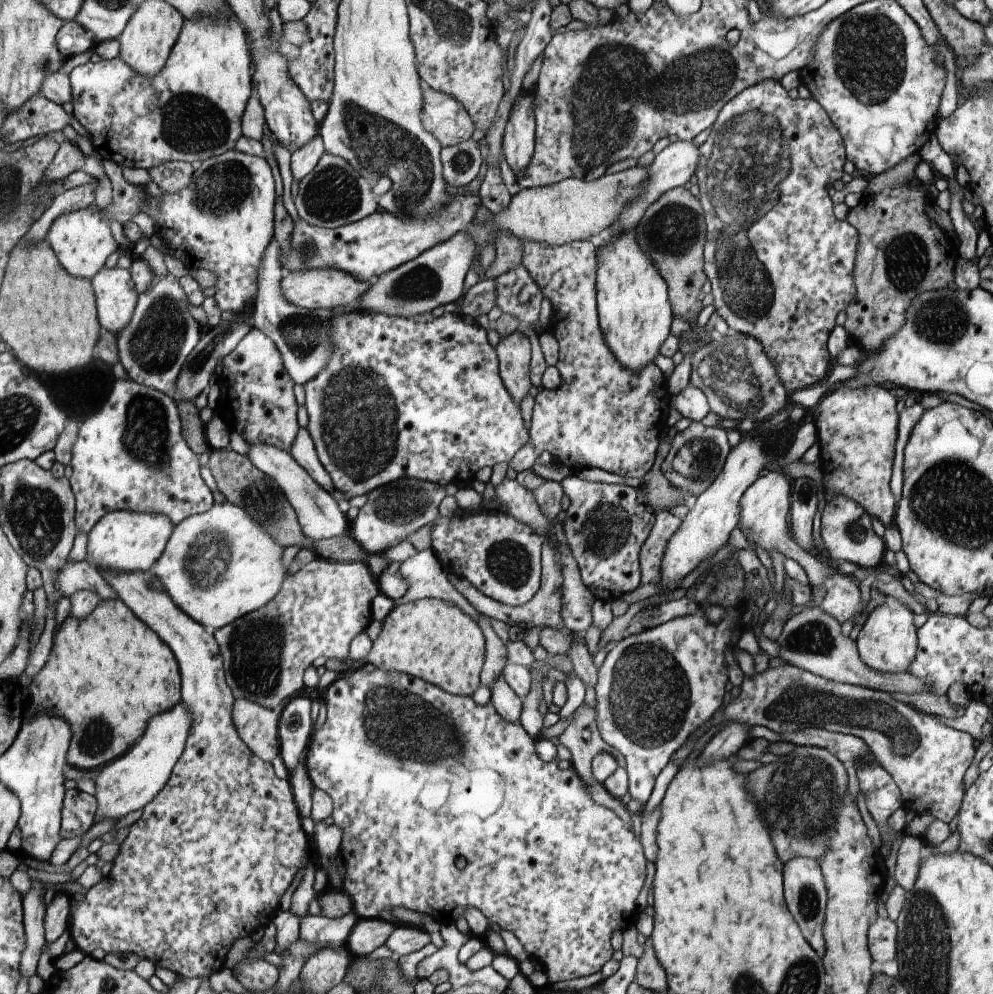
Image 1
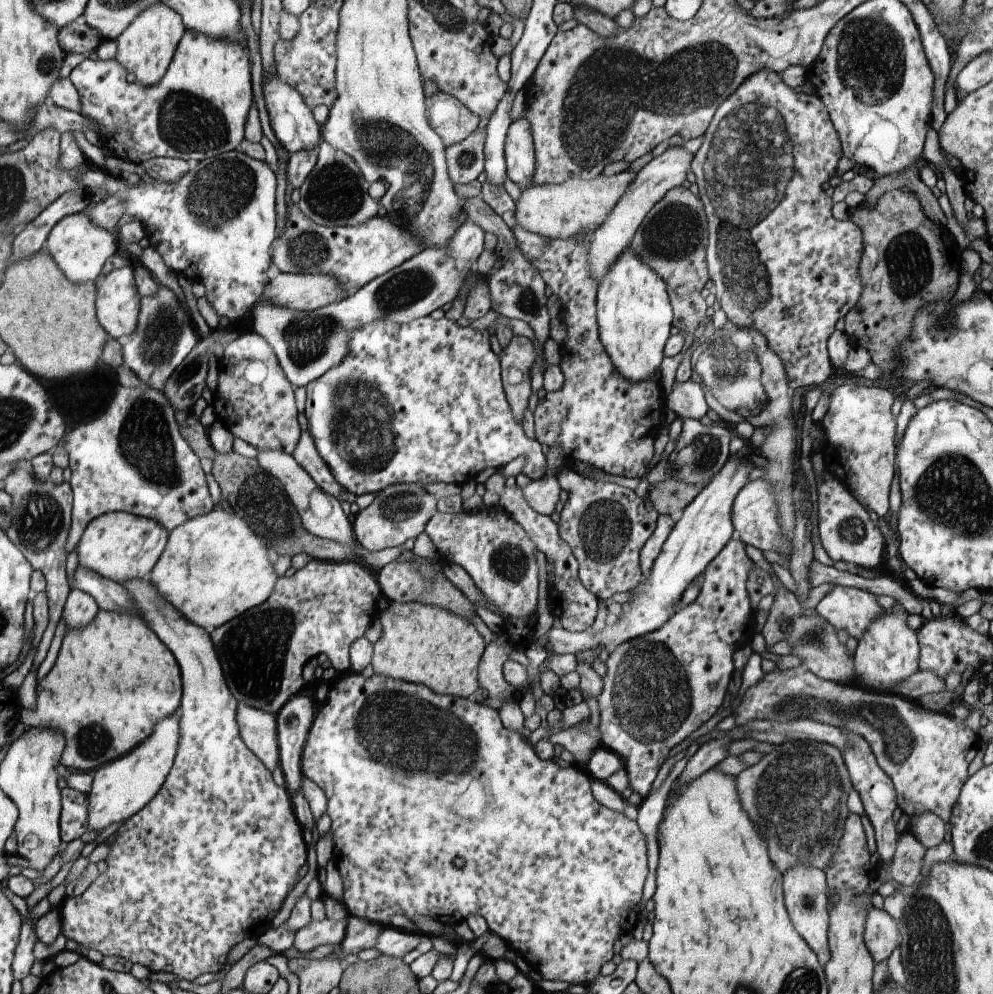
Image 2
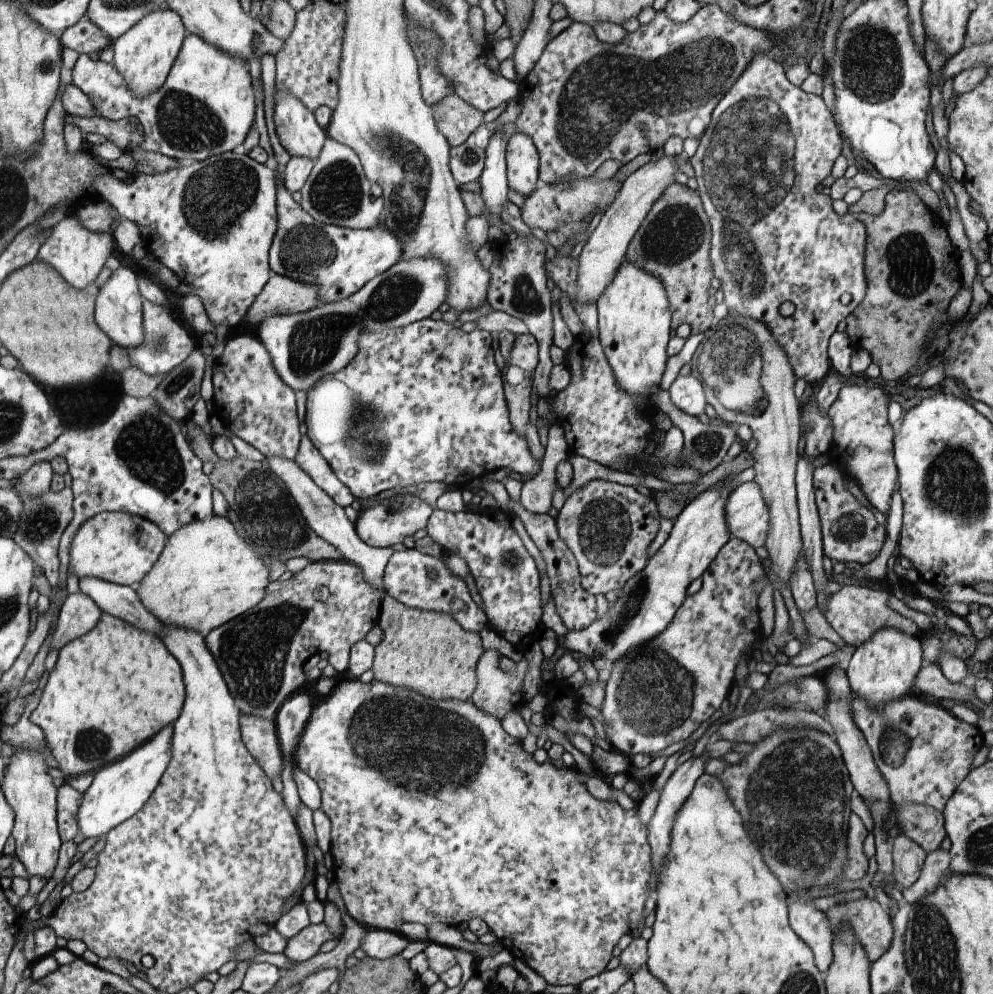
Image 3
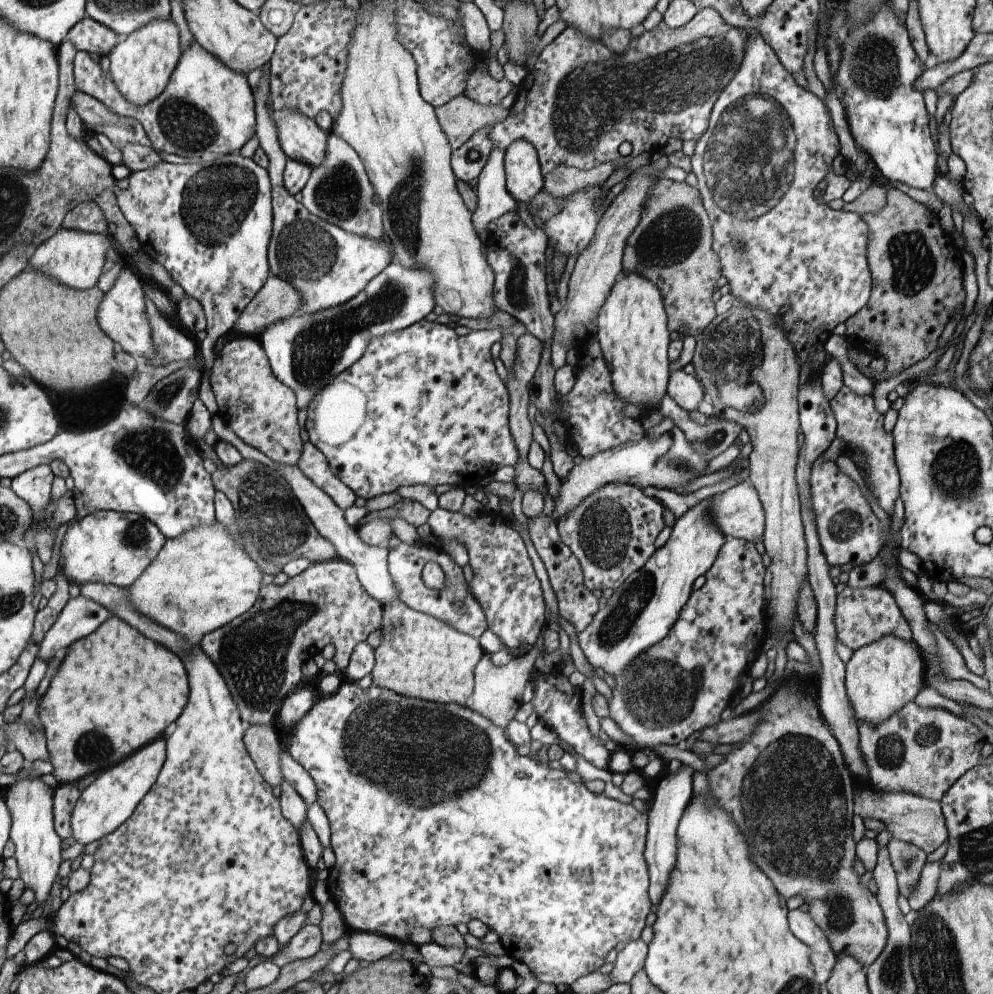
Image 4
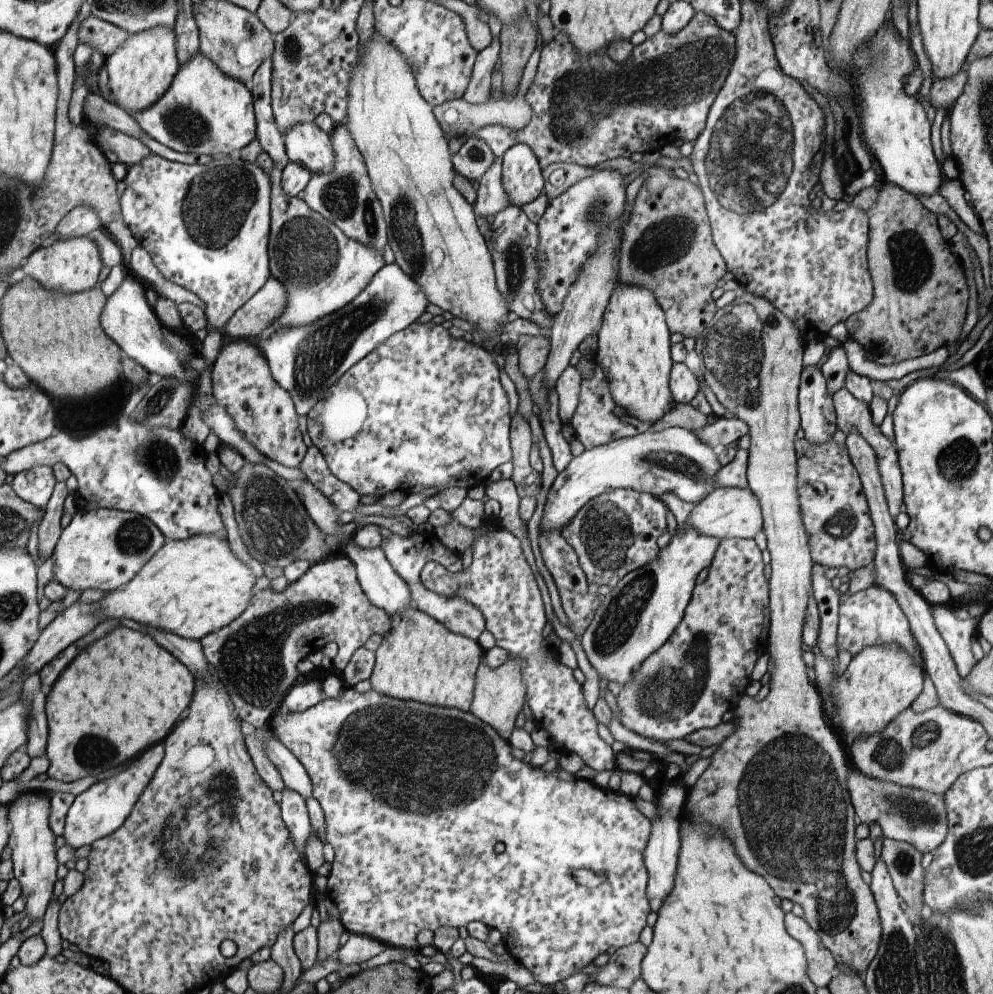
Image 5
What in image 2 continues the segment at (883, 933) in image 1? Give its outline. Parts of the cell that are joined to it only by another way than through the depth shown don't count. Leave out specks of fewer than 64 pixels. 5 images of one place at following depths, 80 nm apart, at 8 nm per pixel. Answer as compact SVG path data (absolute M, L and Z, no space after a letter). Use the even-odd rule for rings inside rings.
M872 906L865 924L864 940L867 949L876 962L885 962L898 948L898 921L884 909Z

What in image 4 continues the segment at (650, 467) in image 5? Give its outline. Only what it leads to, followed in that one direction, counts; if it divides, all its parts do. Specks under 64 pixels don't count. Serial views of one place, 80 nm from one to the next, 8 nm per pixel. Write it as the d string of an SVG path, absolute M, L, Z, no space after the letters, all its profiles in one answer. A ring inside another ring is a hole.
M676 425L655 441L646 439L637 443L626 443L612 451L584 459L580 466L571 465L567 477L559 478L562 487L558 499L554 500L555 510L552 514L552 518L556 521L605 484L630 483L640 488L646 486L660 489L662 486L678 488L696 479L694 476L700 474L709 461L689 444L684 432Z

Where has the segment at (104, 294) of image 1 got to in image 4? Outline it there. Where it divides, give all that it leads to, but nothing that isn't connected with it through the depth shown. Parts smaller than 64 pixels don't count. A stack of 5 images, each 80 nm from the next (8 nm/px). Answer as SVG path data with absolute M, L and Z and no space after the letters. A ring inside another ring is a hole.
M125 262L115 283L102 297L97 310L97 321L101 328L112 337L116 344L119 344L121 349L142 361L155 359L157 355L152 346L148 316L144 318L147 311L144 310L144 291L138 276L132 270L128 270L128 263Z

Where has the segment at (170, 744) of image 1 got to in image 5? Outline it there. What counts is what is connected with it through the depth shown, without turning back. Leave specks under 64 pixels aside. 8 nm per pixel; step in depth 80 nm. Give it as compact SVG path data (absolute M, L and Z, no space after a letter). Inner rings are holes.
M154 744L146 756L138 756L138 760L128 764L125 771L118 772L108 780L102 780L91 785L78 795L70 806L65 818L65 831L62 836L68 845L80 848L85 844L94 844L98 839L110 836L125 823L133 812L138 799L144 794L157 768L164 762L164 744Z

